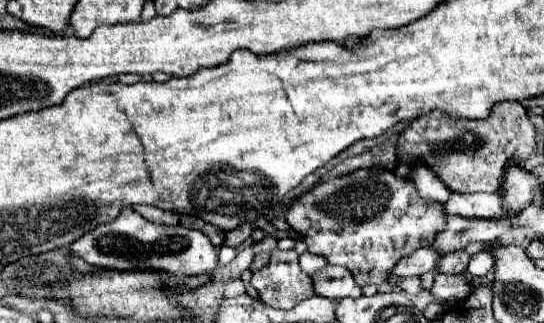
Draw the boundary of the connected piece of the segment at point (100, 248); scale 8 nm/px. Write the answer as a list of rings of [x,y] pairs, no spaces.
[[[131,207],[123,209],[115,221],[97,225],[75,243],[69,245],[71,253],[85,259],[89,265],[117,269],[117,271],[133,271],[133,269],[163,269],[169,275],[199,275],[217,267],[215,245],[197,229],[187,229],[183,225],[169,227],[157,225],[143,219]]]

